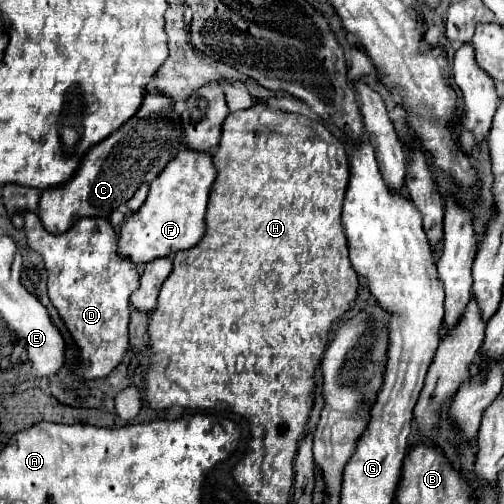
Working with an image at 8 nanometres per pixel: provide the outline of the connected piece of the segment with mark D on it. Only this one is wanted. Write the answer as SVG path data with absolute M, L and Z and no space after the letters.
M25 211L23 219L29 247L45 261L49 299L81 349L81 359L91 363L81 365L77 373L83 379L107 377L129 349L129 295L139 287L137 265L129 263L123 255L117 255L117 233L103 217L79 219L61 235L45 231L39 215L33 211Z

